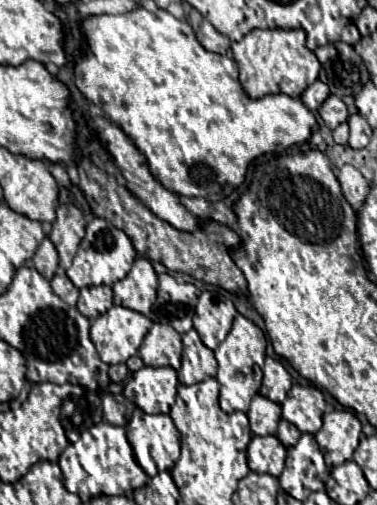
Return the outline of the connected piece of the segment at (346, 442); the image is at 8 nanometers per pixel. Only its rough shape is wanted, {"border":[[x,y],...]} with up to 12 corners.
{"border":[[347,410],[323,414],[315,440],[326,465],[353,458],[361,422]]}

